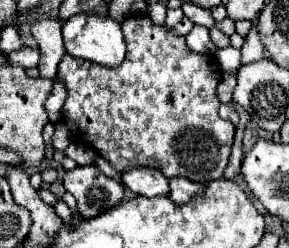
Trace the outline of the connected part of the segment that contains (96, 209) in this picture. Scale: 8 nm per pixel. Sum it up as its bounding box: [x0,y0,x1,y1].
[63,166,123,218]

